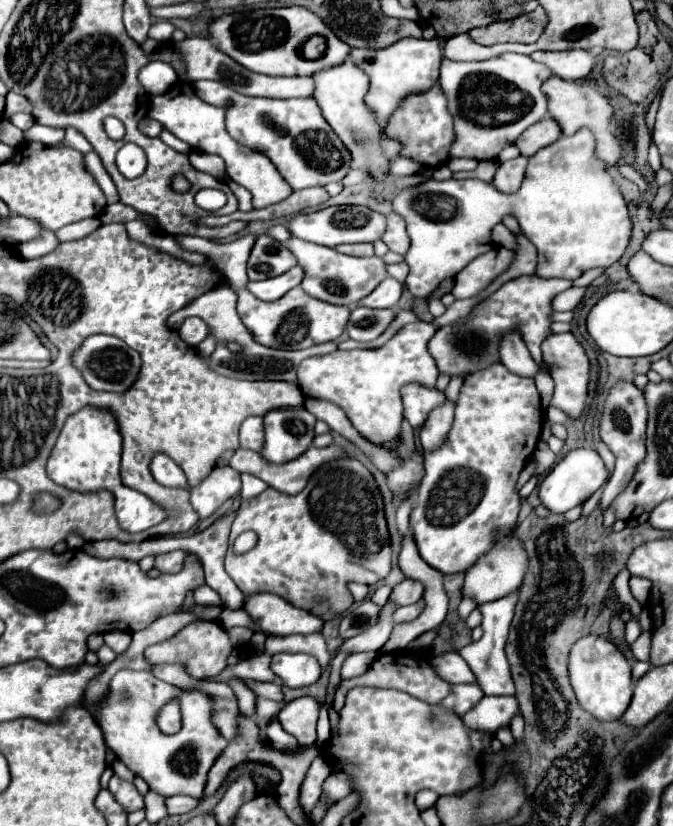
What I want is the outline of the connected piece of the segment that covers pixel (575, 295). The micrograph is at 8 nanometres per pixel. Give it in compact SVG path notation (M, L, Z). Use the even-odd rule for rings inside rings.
M572 286L572 288L564 290L562 294L558 294L558 296L554 298L554 304L552 304L552 306L554 306L554 310L556 310L556 312L574 310L574 308L582 302L584 292L586 292L586 288L576 288L576 286Z

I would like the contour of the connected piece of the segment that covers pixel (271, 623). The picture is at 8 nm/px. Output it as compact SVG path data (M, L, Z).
M256 592L256 596L246 596L242 608L262 632L272 636L312 634L324 626L318 616L304 612L304 608L296 608L294 604L288 604L284 598L270 592Z

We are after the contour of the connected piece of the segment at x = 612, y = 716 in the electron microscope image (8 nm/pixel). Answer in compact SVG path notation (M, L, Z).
M588 634L580 638L570 652L570 682L578 704L590 712L594 718L600 720L618 720L626 708L630 706L632 698L632 676L630 676L630 662L624 658L622 650L610 642L606 636Z

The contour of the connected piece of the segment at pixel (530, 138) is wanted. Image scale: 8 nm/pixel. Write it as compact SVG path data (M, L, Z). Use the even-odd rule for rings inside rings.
M548 118L548 120L540 120L540 124L534 124L532 128L524 130L520 134L520 138L516 140L516 146L520 148L520 152L524 156L532 156L534 152L538 152L540 148L556 142L560 138L560 126L556 124L556 120Z

